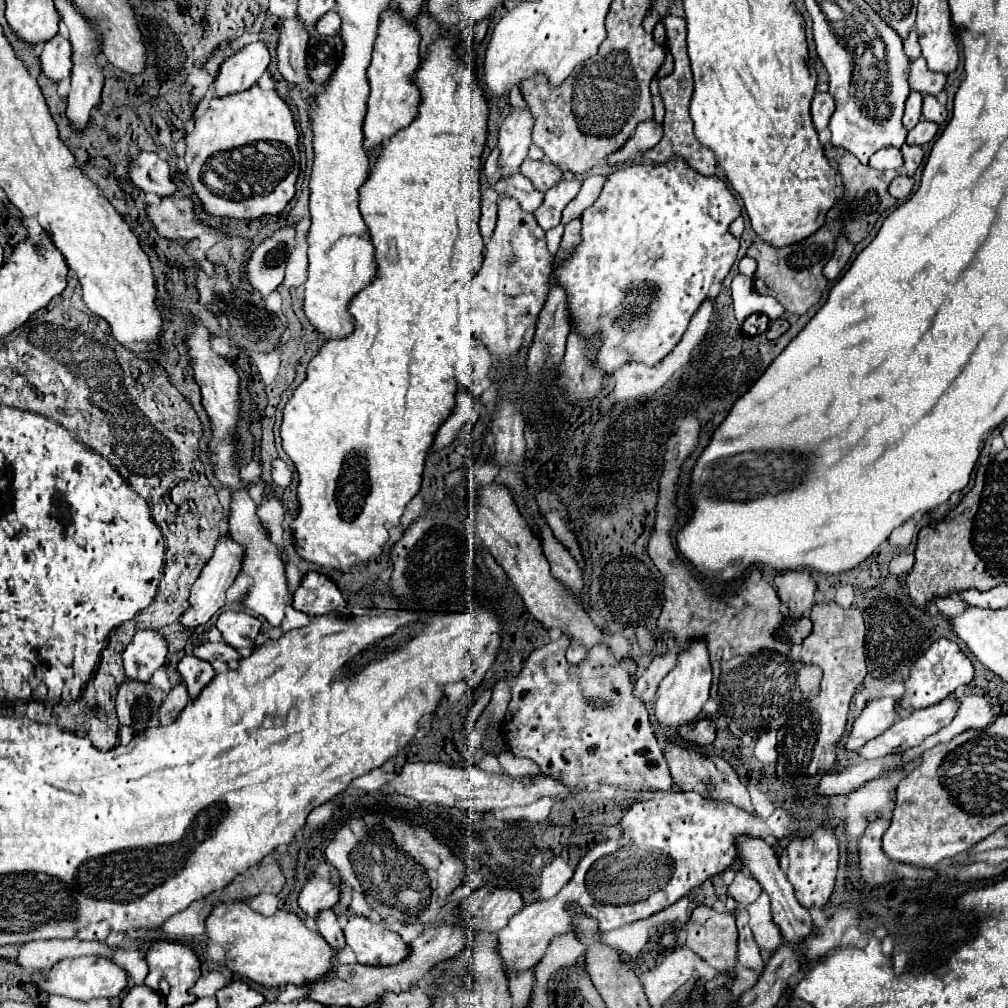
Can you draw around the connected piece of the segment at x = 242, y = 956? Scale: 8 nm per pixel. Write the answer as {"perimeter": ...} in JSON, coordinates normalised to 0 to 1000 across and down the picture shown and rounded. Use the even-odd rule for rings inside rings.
{"perimeter":[[[242,894],[214,898],[204,912],[206,932],[222,941],[226,941],[224,959],[240,969],[246,969],[262,979],[296,977],[304,979],[312,975],[335,955],[335,943],[323,936],[323,932],[298,914],[296,908],[288,904],[274,904],[270,910],[262,910],[250,904]]]}

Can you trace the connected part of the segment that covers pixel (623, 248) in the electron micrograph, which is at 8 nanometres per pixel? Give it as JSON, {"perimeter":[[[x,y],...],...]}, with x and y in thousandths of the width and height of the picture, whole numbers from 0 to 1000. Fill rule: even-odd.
{"perimeter":[[[669,156],[661,162],[627,162],[623,166],[617,166],[613,170],[609,170],[607,174],[601,176],[601,182],[595,189],[595,195],[591,197],[591,201],[587,205],[583,205],[579,211],[577,211],[577,241],[575,245],[567,251],[567,255],[558,261],[552,271],[554,271],[554,279],[556,283],[562,287],[563,291],[563,307],[565,307],[565,316],[567,320],[573,324],[573,328],[583,334],[583,332],[589,332],[589,328],[595,328],[597,330],[597,346],[595,346],[595,352],[593,352],[593,364],[599,368],[599,370],[609,370],[617,360],[621,360],[623,356],[631,356],[631,358],[637,358],[641,362],[649,362],[655,358],[655,354],[661,354],[671,342],[673,338],[677,336],[687,313],[690,311],[690,307],[694,305],[694,301],[702,295],[702,287],[704,283],[710,279],[714,281],[724,265],[728,263],[730,259],[730,251],[732,251],[732,237],[724,231],[724,221],[734,213],[734,203],[730,199],[730,195],[726,193],[726,189],[722,188],[720,180],[712,178],[712,176],[698,176],[694,174],[690,168],[687,168],[679,158],[675,156]],[[597,348],[619,348],[619,350],[613,350],[613,358],[615,360],[603,360],[603,362],[597,362]]]}

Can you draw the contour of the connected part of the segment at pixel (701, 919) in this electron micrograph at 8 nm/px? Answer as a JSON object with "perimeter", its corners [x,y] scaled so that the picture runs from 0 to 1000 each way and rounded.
{"perimeter":[[[692,898],[687,904],[685,914],[681,916],[681,924],[683,924],[683,932],[681,932],[679,939],[687,941],[690,947],[694,947],[712,965],[720,965],[720,967],[728,969],[730,957],[732,957],[732,922],[730,922],[728,906],[722,906],[722,904],[710,906],[704,900]]]}

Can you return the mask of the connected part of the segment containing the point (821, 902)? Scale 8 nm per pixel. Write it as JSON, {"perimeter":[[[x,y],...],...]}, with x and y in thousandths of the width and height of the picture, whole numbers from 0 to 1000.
{"perimeter":[[[812,820],[810,824],[806,824],[806,828],[800,828],[800,826],[790,828],[784,832],[780,846],[784,852],[782,874],[788,880],[792,896],[800,902],[817,900],[827,884],[827,872],[829,872],[829,860],[831,860],[831,834],[827,830],[827,824],[821,820]]]}

